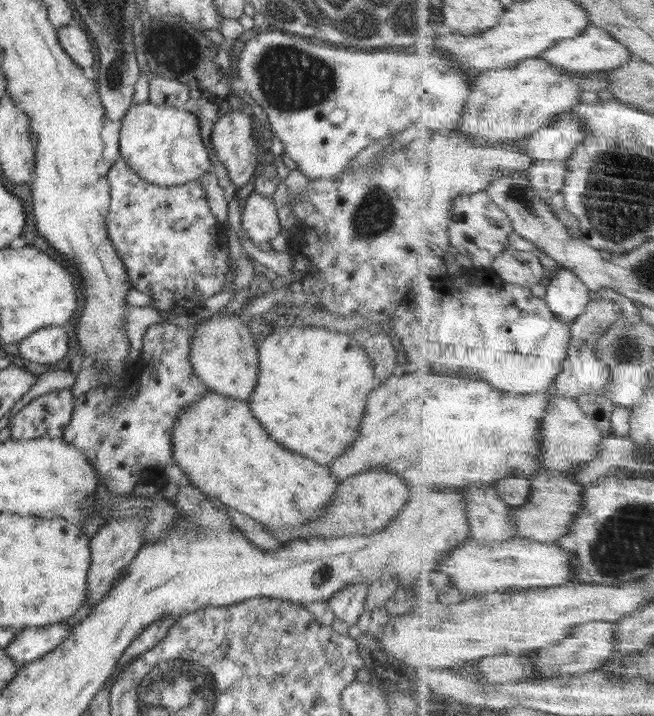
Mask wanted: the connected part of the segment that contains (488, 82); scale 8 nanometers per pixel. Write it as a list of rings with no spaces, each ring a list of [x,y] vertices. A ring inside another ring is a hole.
[[[540,57],[523,60],[510,68],[481,73],[473,82],[472,96],[458,131],[481,144],[523,140],[582,104],[582,88],[576,83],[576,77],[582,77],[582,73],[568,72]]]

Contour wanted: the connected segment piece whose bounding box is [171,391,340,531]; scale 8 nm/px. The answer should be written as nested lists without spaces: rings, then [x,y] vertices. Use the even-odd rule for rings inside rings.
[[[214,391],[187,404],[178,413],[171,445],[173,460],[194,486],[220,503],[250,516],[266,528],[291,531],[313,523],[325,511],[325,506],[340,484],[340,480],[331,474],[329,465],[318,464],[306,456],[286,450],[274,441],[252,414],[248,402],[225,397]]]

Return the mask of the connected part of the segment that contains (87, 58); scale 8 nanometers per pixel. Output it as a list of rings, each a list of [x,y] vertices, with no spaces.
[[[74,24],[57,28],[57,37],[64,52],[82,69],[94,64],[96,56],[86,32]]]

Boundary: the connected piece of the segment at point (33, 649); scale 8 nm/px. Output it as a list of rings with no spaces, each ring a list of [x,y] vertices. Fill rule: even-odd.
[[[60,622],[20,629],[5,646],[5,654],[22,664],[36,660],[55,649],[69,635],[72,628],[68,623],[64,625]]]

